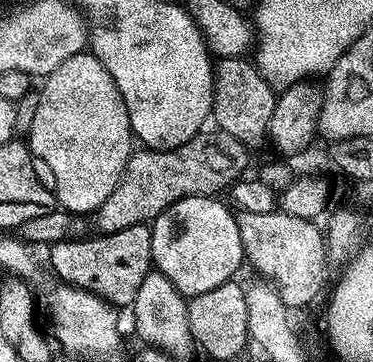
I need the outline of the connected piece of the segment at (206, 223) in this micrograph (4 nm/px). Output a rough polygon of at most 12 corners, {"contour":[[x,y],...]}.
{"contour":[[217,196],[182,198],[150,225],[153,268],[187,299],[244,265]]}

